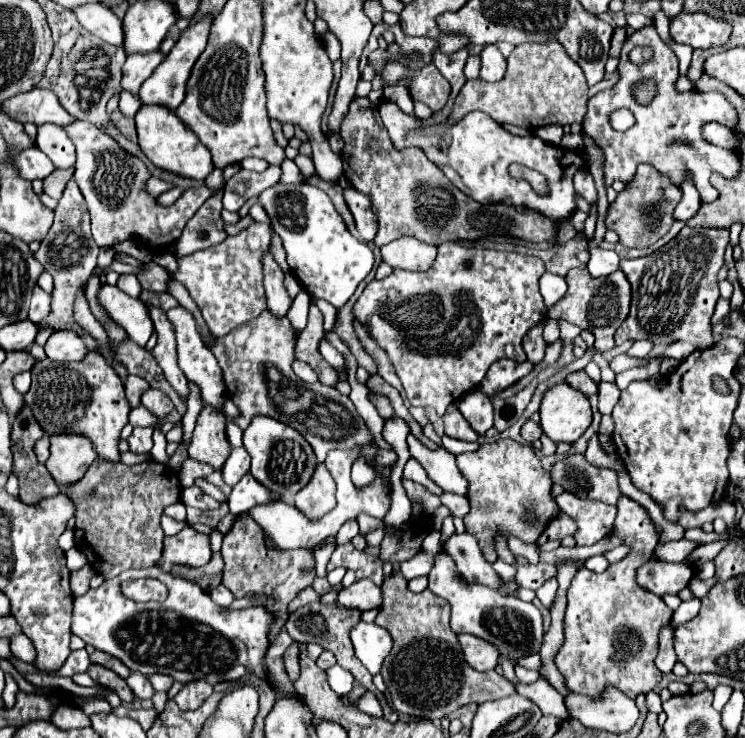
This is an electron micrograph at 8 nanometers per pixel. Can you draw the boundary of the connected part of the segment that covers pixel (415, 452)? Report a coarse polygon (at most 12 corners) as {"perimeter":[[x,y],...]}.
{"perimeter":[[413,435],[411,457],[443,491],[467,493],[467,479],[443,447],[431,451]]}

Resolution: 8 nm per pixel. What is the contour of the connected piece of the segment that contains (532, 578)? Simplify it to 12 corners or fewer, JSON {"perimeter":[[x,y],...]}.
{"perimeter":[[517,565],[515,579],[521,587],[537,591],[555,575],[553,565]]}

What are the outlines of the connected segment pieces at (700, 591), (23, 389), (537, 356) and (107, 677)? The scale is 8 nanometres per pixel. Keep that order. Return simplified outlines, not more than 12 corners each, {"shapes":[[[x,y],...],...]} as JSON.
{"shapes":[[[698,577],[691,580],[691,590],[702,598],[717,583],[717,577],[701,581]],[[31,371],[17,373],[13,385],[21,395],[29,391]],[[543,323],[525,339],[527,359],[535,365],[545,357]],[[91,663],[93,681],[113,689],[121,701],[131,703],[133,693],[115,671]]]}

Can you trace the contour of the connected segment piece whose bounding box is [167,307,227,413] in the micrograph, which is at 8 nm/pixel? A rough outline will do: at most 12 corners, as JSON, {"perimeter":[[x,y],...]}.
{"perimeter":[[183,307],[167,311],[179,367],[223,413],[221,367]]}

